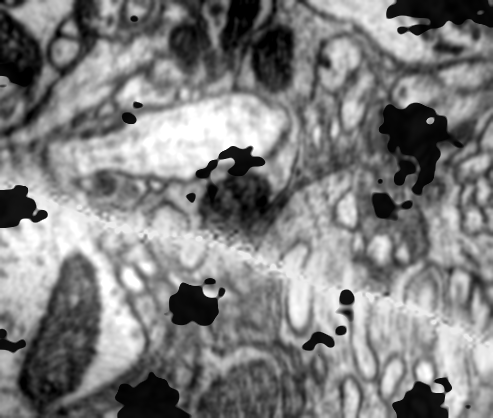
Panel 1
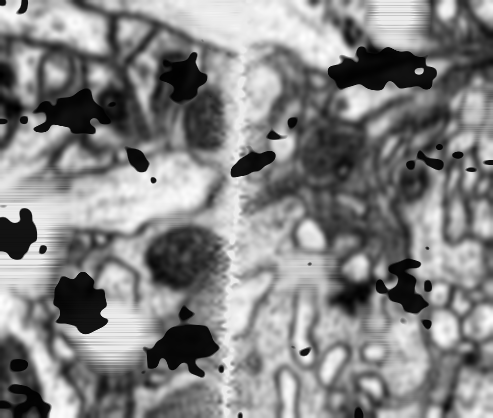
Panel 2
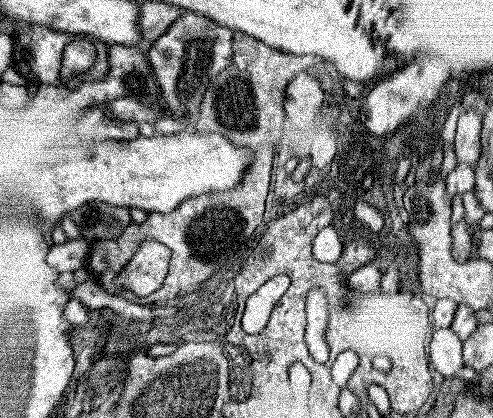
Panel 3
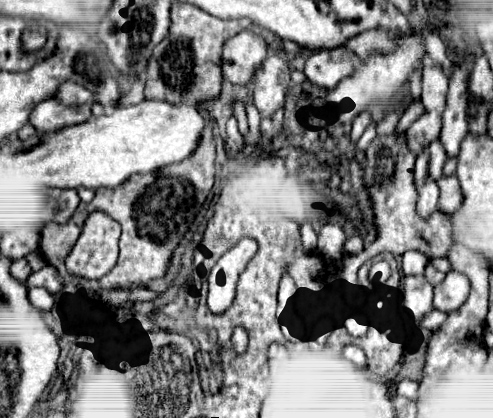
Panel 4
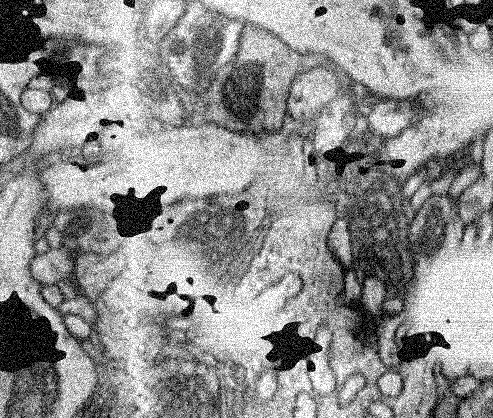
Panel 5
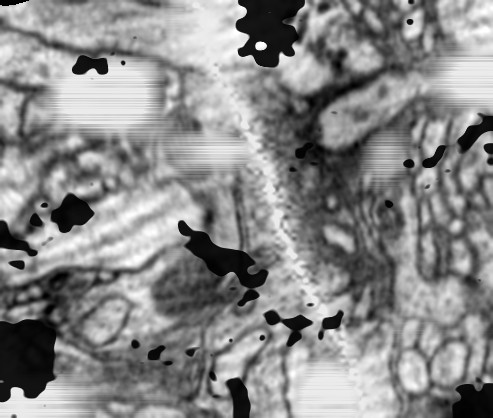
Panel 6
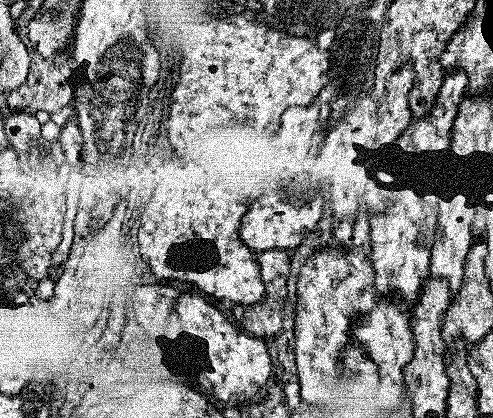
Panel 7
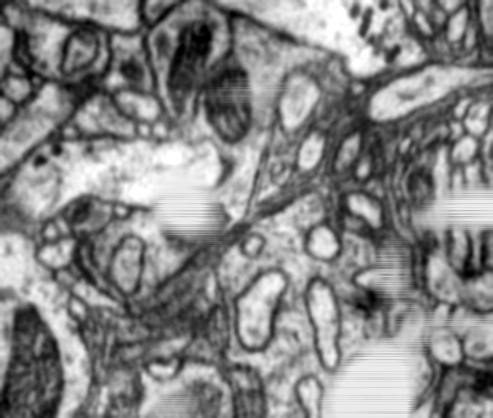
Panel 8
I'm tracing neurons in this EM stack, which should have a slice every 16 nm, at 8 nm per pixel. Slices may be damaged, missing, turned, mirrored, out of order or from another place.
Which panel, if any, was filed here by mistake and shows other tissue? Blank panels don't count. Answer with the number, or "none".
7

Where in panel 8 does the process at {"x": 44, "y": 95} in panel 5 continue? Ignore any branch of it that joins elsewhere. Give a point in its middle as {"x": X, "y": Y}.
{"x": 17, "y": 89}

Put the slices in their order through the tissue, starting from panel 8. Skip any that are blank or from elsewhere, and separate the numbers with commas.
8, 6, 3, 2, 1, 4, 5

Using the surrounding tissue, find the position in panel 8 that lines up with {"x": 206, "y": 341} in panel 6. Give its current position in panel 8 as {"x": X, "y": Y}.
{"x": 222, "y": 283}

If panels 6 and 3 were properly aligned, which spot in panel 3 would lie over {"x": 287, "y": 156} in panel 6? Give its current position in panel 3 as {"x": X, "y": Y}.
{"x": 342, "y": 135}

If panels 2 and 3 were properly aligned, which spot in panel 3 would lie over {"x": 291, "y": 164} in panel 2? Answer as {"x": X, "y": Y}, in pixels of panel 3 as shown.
{"x": 329, "y": 166}

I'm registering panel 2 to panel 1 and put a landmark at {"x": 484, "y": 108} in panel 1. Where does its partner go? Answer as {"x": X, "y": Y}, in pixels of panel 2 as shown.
{"x": 451, "y": 95}

